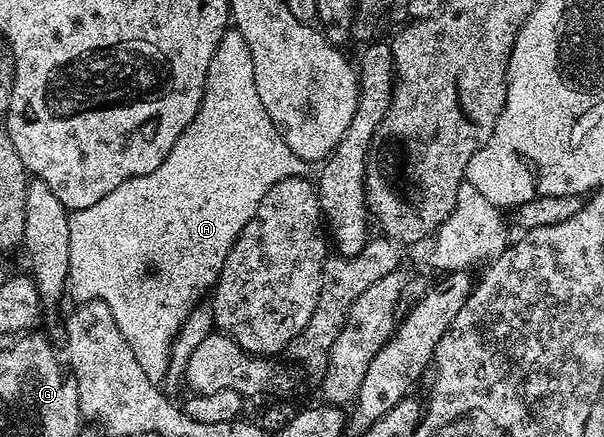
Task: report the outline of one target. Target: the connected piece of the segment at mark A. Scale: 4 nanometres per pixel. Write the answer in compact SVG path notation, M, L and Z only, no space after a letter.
M228 31L219 43L215 57L209 62L209 74L205 82L205 94L201 106L197 110L193 122L181 134L181 138L177 138L173 150L169 150L165 162L161 162L161 166L157 166L157 170L153 170L153 174L145 174L121 182L121 186L117 186L117 190L109 190L109 194L105 194L105 198L101 198L101 202L93 202L93 206L89 206L85 210L70 213L69 278L67 279L70 295L75 295L76 301L79 302L88 300L105 302L109 306L109 310L113 310L113 318L117 318L117 326L121 330L121 334L125 334L125 338L130 342L133 354L137 354L137 362L141 362L141 370L145 370L145 378L149 378L149 382L162 385L168 379L167 371L175 336L194 308L200 307L202 300L199 299L203 295L206 297L214 289L215 282L219 279L223 269L223 263L231 247L235 245L235 239L239 237L241 230L245 230L245 226L253 218L253 214L257 214L257 206L261 202L261 198L265 198L265 194L269 194L269 190L273 190L273 186L277 186L277 182L281 182L285 178L307 176L309 172L307 168L309 168L308 161L302 160L297 154L293 154L293 150L289 150L279 128L269 118L269 114L261 102L261 94L257 94L257 82L253 82L253 54L249 54L249 46L245 42L245 38L241 38L239 32Z

